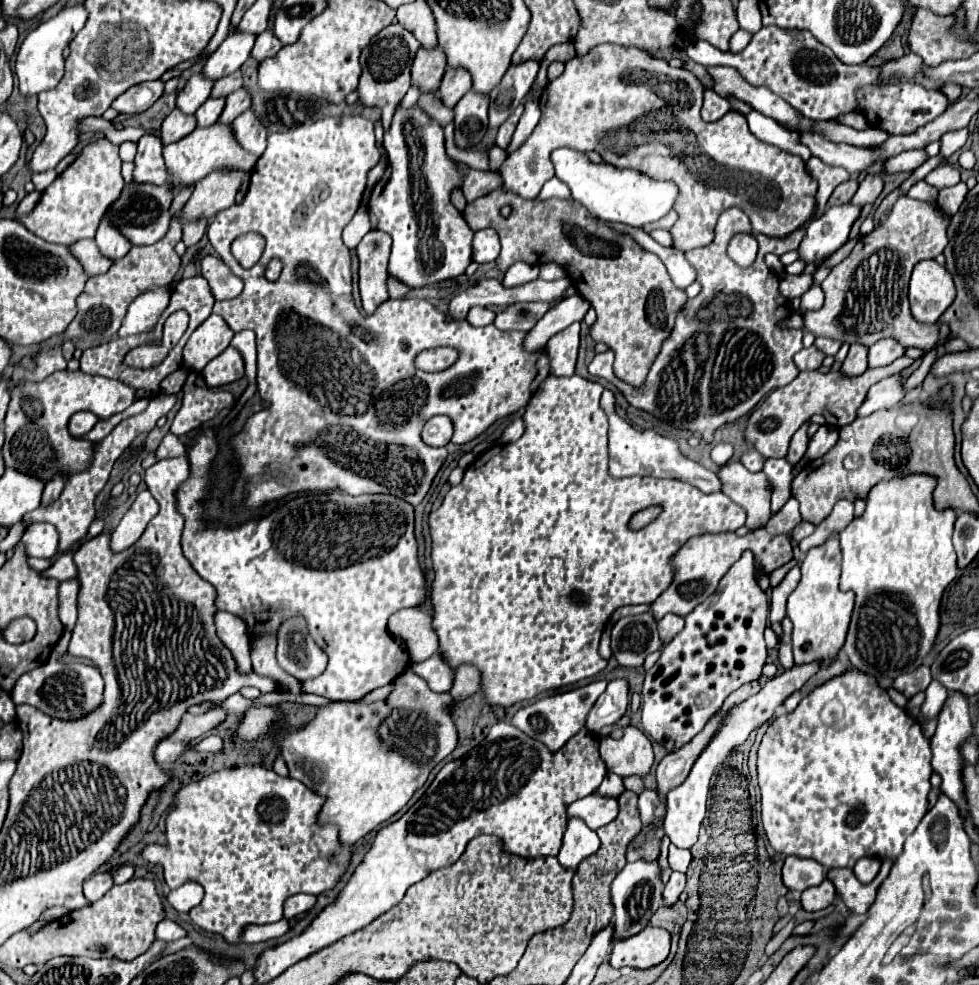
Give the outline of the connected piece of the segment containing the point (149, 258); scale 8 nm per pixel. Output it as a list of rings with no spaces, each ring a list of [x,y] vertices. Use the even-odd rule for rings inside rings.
[[[174,216],[172,226],[168,230],[168,234],[158,240],[152,246],[132,246],[128,250],[128,254],[120,260],[116,260],[112,264],[112,268],[106,274],[98,274],[92,276],[86,282],[84,292],[78,296],[78,314],[72,320],[72,324],[68,326],[68,330],[52,340],[46,342],[46,350],[52,348],[52,342],[58,342],[60,338],[82,338],[82,340],[90,340],[92,344],[102,344],[108,342],[112,336],[116,336],[128,304],[140,296],[146,288],[150,286],[170,286],[180,270],[180,256],[174,252],[174,246],[182,240],[182,226],[178,216]]]

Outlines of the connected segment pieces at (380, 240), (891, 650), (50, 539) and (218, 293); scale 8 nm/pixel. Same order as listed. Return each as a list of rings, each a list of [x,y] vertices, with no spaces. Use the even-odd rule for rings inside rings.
[[[372,230],[358,244],[360,258],[360,294],[366,314],[372,314],[380,304],[384,304],[388,294],[388,256],[392,240],[380,230]]]
[[[910,474],[876,484],[868,496],[866,512],[860,518],[854,518],[840,534],[840,590],[852,590],[856,594],[856,606],[842,650],[848,654],[850,664],[856,670],[874,678],[894,680],[900,674],[916,670],[924,662],[940,630],[942,594],[958,574],[956,552],[952,546],[956,514],[952,510],[938,512],[934,508],[932,488],[934,478],[930,478],[928,474]]]
[[[34,524],[24,534],[26,554],[34,558],[52,558],[58,554],[58,530],[52,524]]]
[[[216,256],[202,258],[202,276],[208,280],[212,296],[216,300],[236,298],[244,288],[244,282],[238,276],[234,276],[230,268]]]

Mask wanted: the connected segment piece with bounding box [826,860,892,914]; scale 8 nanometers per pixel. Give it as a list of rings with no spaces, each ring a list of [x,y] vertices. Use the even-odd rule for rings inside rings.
[[[884,860],[878,876],[870,884],[858,882],[854,872],[848,868],[832,868],[832,870],[828,870],[826,878],[834,884],[836,894],[840,894],[840,898],[846,904],[850,914],[864,914],[870,908],[870,904],[874,902],[878,884],[888,876],[890,868],[892,868],[892,860]]]

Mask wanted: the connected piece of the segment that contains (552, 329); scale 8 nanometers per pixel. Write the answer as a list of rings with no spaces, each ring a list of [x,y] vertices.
[[[580,294],[564,298],[558,306],[550,308],[548,314],[544,314],[544,318],[536,324],[536,328],[532,328],[532,332],[528,332],[524,348],[528,348],[528,350],[544,348],[544,344],[554,334],[568,328],[572,322],[582,322],[588,308],[590,308],[590,302],[584,300]]]

